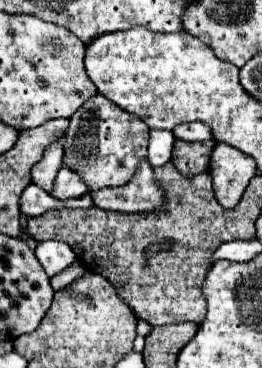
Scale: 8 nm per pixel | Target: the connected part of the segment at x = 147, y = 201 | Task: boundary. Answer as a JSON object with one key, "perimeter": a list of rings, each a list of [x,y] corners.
{"perimeter":[[[142,159],[138,163],[134,177],[126,185],[104,187],[90,191],[90,195],[96,207],[124,213],[150,213],[168,203],[164,187],[156,181],[154,167],[148,159]]]}

